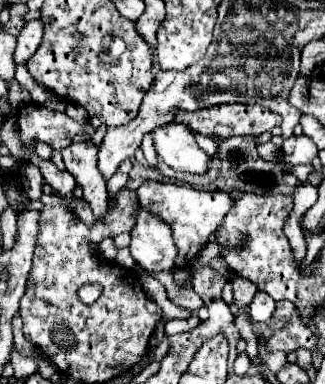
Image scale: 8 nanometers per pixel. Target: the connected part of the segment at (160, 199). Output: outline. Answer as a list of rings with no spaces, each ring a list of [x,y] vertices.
[[[144,181],[136,195],[142,207],[150,209],[172,227],[172,237],[180,251],[180,265],[190,265],[192,257],[196,257],[196,253],[208,243],[208,237],[222,225],[226,213],[234,205],[228,191],[200,191],[190,185],[160,181]]]

